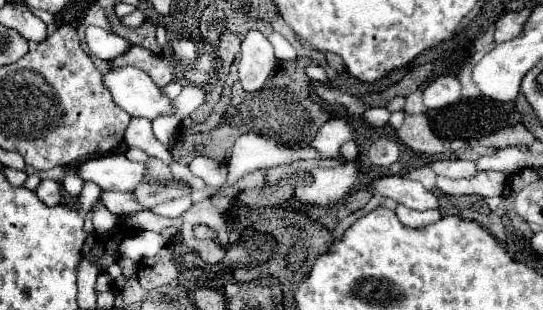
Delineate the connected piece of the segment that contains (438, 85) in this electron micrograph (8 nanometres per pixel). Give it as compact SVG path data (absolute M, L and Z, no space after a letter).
M441 76L423 90L423 106L427 110L439 110L459 100L461 86L455 76Z

